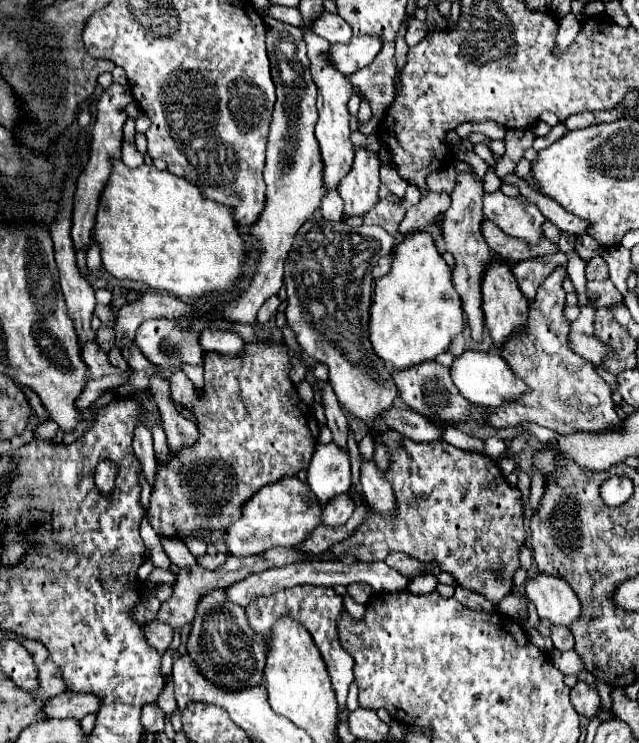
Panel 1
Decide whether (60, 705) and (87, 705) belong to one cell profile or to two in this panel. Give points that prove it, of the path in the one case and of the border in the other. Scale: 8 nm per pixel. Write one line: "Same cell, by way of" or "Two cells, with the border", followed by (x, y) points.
Same cell, by way of (74, 708)

